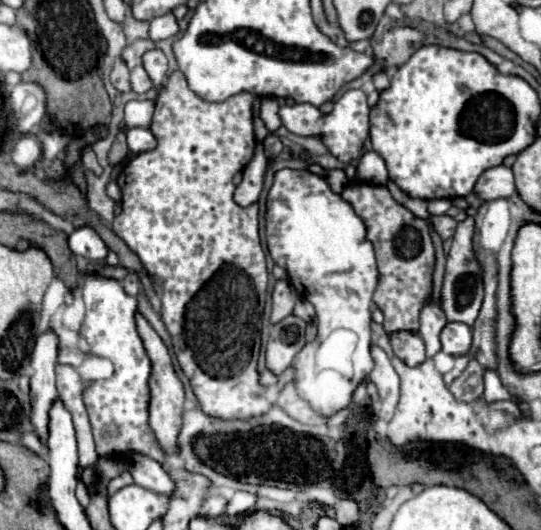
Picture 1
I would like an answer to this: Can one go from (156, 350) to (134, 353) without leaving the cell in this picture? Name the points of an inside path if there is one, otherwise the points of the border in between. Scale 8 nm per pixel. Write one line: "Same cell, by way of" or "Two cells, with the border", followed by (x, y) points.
Two cells, with the border (138, 311), (135, 314), (137, 332), (143, 341), (143, 348), (145, 348), (145, 352), (151, 361), (151, 375), (148, 379), (150, 392), (148, 407)

